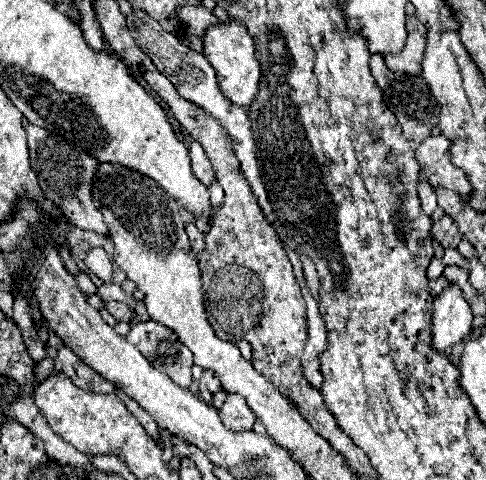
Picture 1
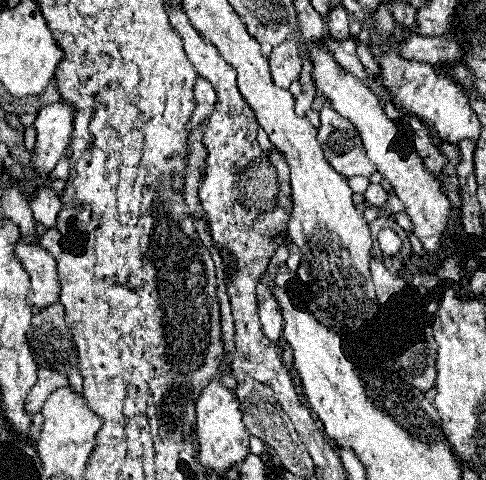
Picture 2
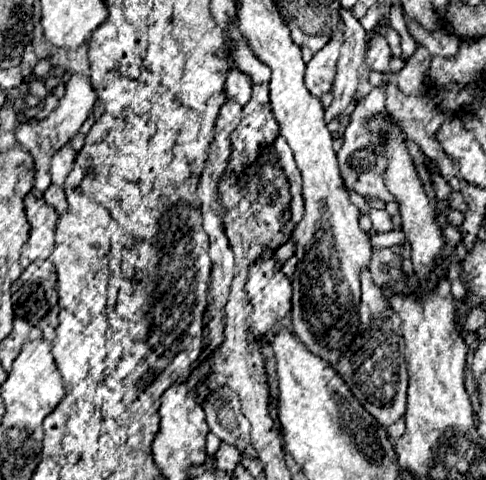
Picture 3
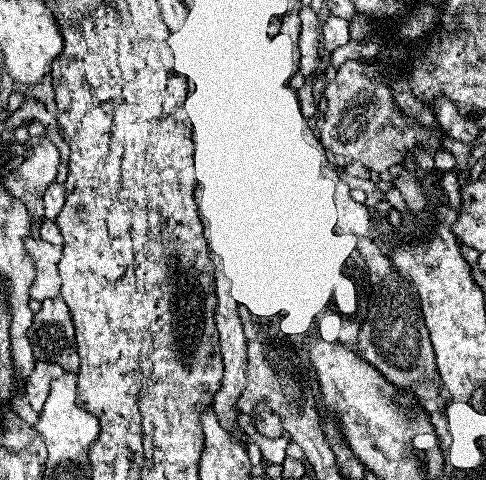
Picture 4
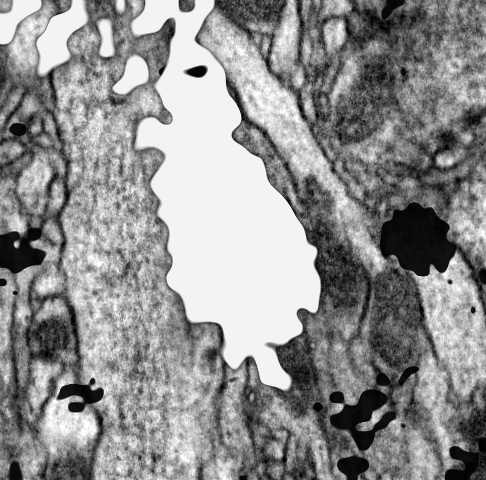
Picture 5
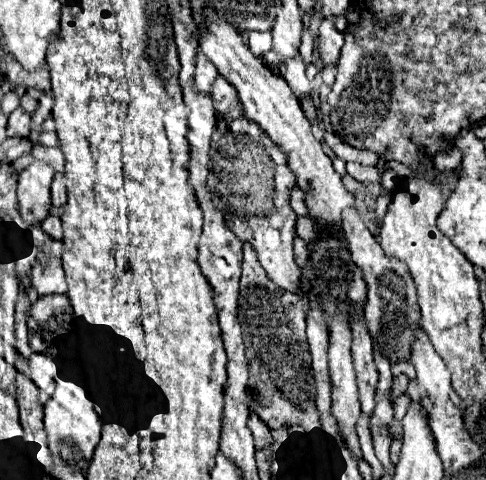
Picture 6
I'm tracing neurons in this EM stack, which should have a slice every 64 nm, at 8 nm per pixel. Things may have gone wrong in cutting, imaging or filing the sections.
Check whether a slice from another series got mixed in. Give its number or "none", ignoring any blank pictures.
none

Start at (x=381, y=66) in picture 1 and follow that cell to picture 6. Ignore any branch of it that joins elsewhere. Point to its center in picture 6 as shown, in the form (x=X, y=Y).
(x=52, y=327)

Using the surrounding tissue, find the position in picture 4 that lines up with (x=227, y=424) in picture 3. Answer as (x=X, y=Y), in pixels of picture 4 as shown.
(x=266, y=423)

